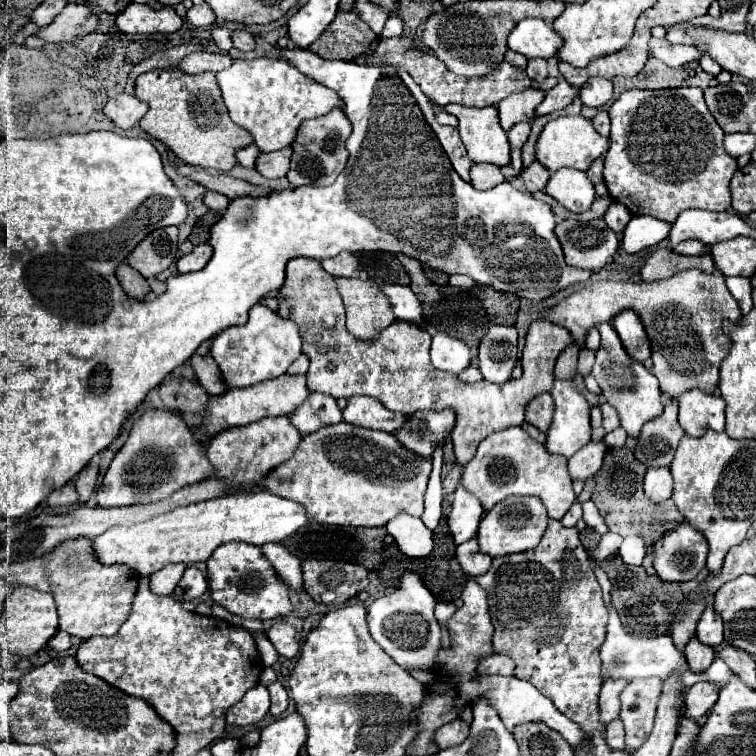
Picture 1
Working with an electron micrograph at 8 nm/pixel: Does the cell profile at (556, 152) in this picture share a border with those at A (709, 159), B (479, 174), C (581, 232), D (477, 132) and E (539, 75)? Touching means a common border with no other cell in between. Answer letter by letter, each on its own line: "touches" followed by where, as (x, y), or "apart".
A: touches (608, 146)
B: apart
C: apart
D: apart
E: apart

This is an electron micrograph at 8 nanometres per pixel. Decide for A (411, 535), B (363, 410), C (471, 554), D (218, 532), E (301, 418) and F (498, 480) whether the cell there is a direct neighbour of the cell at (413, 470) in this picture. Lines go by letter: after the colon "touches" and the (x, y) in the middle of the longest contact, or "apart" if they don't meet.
A: touches (402, 511)
B: touches (367, 428)
C: apart
D: touches (287, 498)
E: touches (321, 428)
F: apart

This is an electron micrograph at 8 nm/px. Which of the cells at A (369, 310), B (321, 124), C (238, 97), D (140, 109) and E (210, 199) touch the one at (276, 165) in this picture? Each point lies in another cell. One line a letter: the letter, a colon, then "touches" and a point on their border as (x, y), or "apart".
A: apart
B: touches (289, 160)
C: touches (275, 150)
D: apart
E: apart

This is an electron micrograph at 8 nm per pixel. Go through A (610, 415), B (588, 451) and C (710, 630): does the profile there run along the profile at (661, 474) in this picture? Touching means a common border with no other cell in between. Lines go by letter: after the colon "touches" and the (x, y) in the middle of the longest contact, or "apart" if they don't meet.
A: apart
B: apart
C: apart

